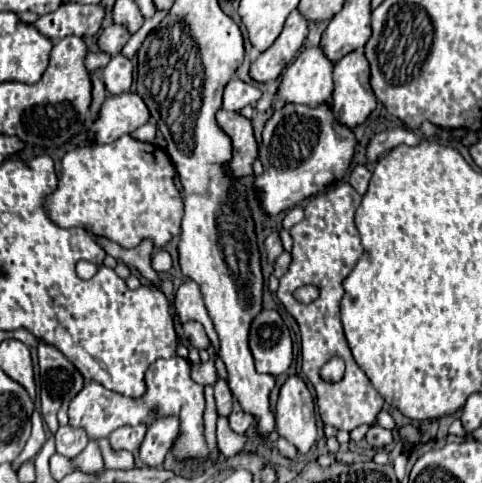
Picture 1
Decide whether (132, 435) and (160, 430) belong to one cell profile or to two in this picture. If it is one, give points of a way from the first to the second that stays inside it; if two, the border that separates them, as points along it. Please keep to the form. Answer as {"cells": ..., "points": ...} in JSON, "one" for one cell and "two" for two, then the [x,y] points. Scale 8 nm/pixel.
{"cells":"two","points":[[137,453],[140,449],[140,446],[142,445],[142,442],[144,441],[144,438],[146,437],[147,427]]}

